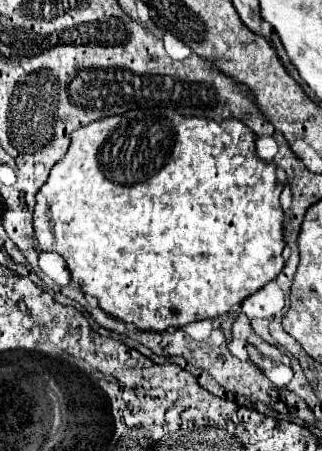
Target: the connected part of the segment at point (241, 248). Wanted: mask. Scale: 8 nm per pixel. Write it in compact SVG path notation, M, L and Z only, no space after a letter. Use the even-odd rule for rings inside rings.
M151 108L151 110L131 110L119 116L109 116L87 126L81 126L71 134L71 144L67 154L51 168L47 182L37 192L37 202L45 202L45 210L37 210L39 218L47 218L49 232L37 232L39 250L43 252L57 252L65 258L65 264L71 272L71 282L79 286L85 294L97 298L99 306L127 322L135 324L139 330L155 330L163 332L167 328L181 328L189 322L203 320L203 318L217 318L227 314L233 306L241 300L251 296L253 292L261 290L267 282L275 280L281 272L285 260L281 256L285 242L283 242L283 222L285 214L279 204L283 184L277 180L275 164L265 164L255 154L255 134L239 120L209 120L209 118L185 118L177 110L171 108Z

